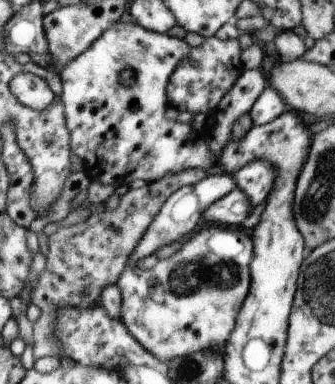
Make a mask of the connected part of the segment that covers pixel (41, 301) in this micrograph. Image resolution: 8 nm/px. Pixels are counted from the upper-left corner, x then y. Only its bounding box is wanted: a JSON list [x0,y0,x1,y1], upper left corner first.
[30,169,204,360]

